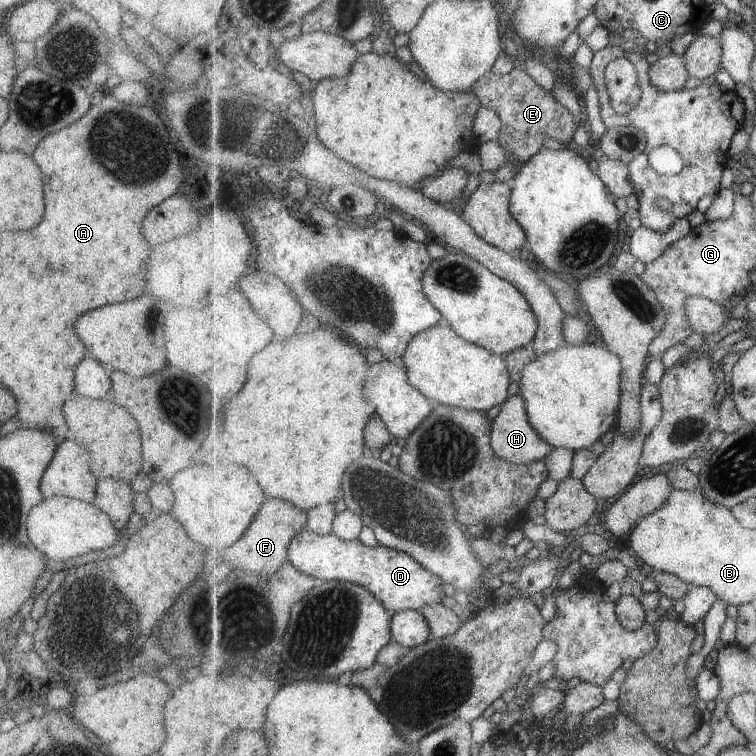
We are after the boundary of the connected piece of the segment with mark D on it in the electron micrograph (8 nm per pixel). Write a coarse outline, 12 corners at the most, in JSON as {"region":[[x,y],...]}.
{"region":[[307,528],[288,558],[363,585],[393,614],[440,603],[447,583],[405,551]]}

